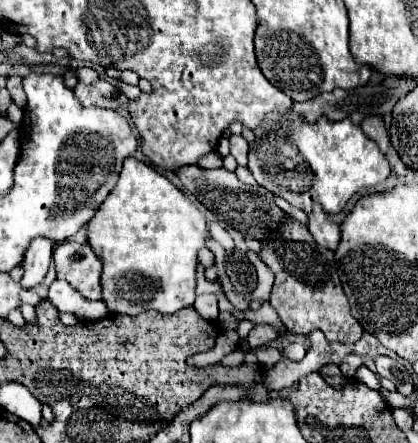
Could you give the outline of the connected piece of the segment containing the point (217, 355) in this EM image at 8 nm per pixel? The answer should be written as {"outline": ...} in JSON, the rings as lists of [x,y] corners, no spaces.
{"outline":[[[223,331],[223,333],[217,337],[217,345],[215,345],[211,351],[193,355],[193,357],[187,359],[187,363],[189,363],[189,365],[195,365],[195,367],[205,367],[205,365],[219,363],[227,353],[235,351],[237,345],[239,345],[237,333],[235,333],[235,331]]]}

